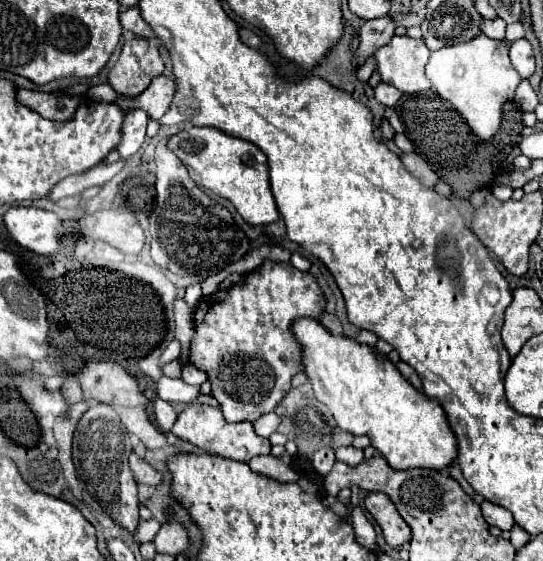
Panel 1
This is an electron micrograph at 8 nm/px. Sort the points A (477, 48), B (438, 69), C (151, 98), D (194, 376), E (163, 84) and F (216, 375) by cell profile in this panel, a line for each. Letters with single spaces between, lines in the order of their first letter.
A B
C E
D
F

